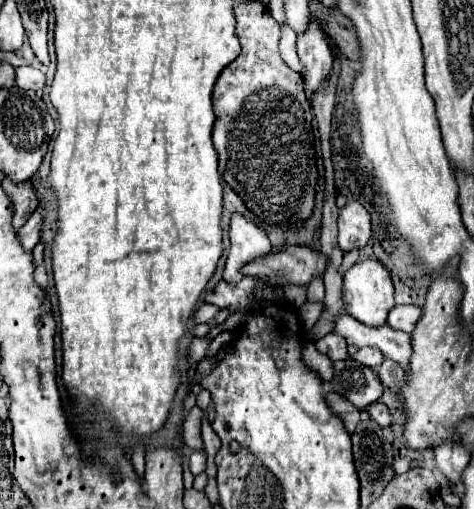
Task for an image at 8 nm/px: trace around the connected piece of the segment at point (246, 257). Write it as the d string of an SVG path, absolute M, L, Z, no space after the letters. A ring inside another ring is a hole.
M232 213L228 235L230 235L230 251L222 277L228 283L238 283L244 277L240 273L240 267L252 259L268 255L272 251L272 245L268 241L266 231L248 221L242 213Z

